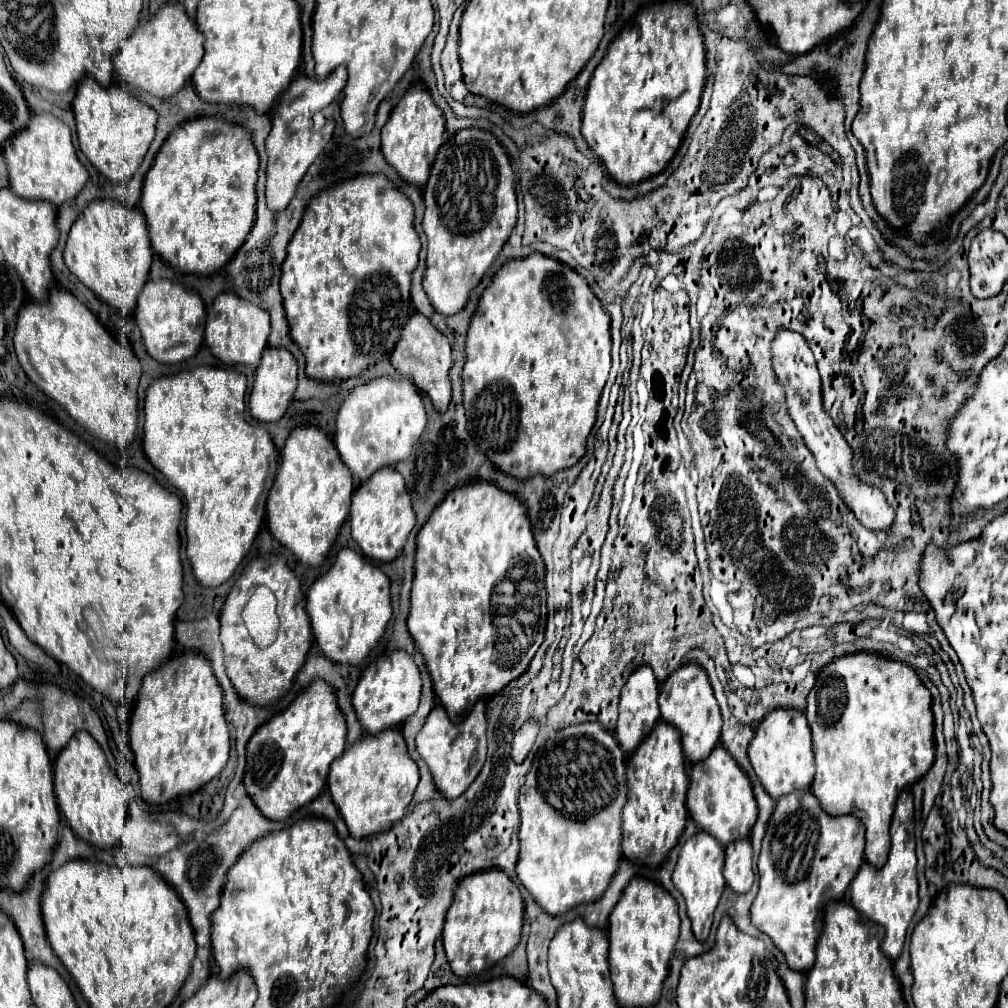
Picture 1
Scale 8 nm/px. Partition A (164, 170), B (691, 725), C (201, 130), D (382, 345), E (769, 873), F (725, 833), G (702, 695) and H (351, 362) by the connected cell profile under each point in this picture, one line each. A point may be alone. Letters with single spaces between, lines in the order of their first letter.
A C
B G
D H
E
F

